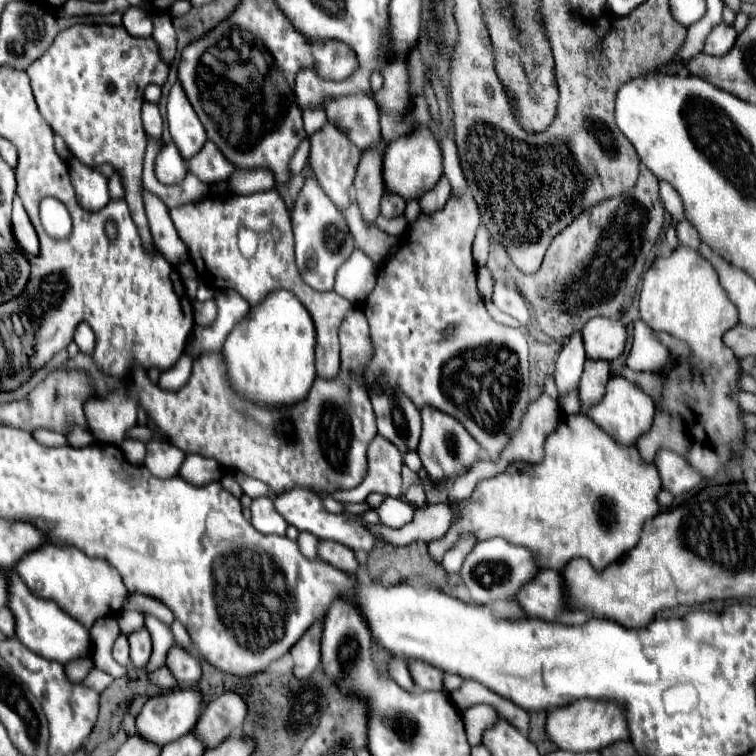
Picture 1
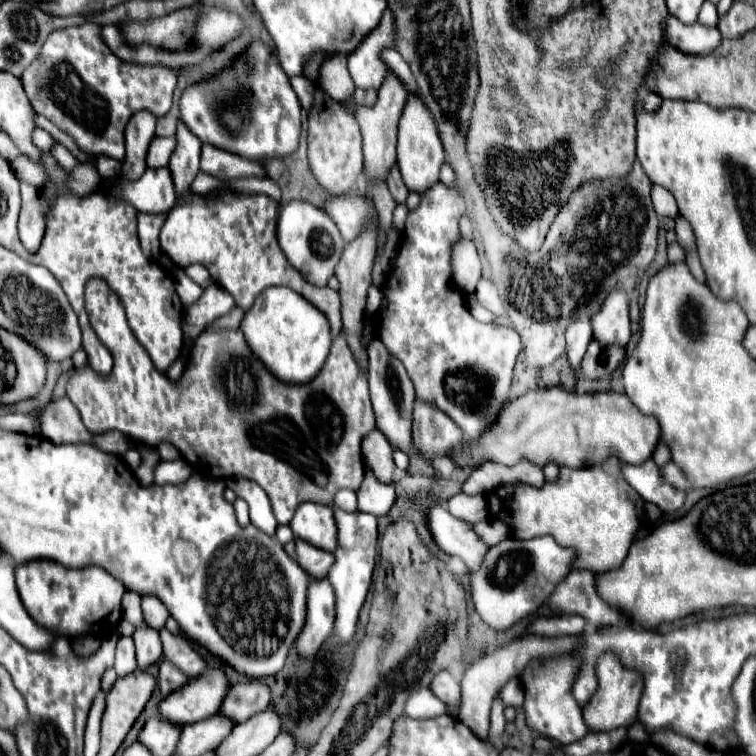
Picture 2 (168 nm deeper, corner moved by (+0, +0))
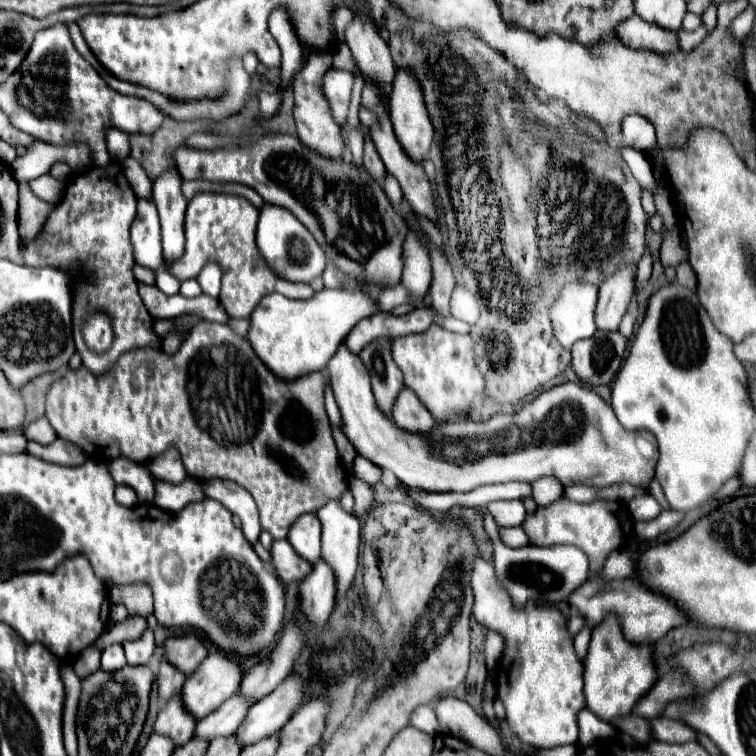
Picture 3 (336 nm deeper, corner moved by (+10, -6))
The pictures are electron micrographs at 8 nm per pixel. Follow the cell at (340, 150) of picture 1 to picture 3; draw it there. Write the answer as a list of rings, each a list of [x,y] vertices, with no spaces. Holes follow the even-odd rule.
[[[312,52],[308,56],[308,62],[304,66],[304,70],[294,78],[294,98],[296,98],[296,106],[294,106],[294,120],[296,120],[296,130],[298,130],[298,138],[300,142],[310,148],[312,152],[320,154],[326,160],[332,162],[344,162],[344,150],[346,150],[346,140],[342,136],[342,128],[336,124],[332,112],[330,112],[330,104],[328,98],[322,92],[322,78],[326,74],[326,70],[332,68],[332,52]]]

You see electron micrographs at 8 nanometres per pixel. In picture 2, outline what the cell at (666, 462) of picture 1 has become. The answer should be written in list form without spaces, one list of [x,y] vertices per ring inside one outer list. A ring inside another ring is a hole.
[[[648,460],[642,466],[622,466],[622,478],[646,500],[662,512],[676,512],[684,504],[686,492],[672,488],[660,476],[658,466]]]

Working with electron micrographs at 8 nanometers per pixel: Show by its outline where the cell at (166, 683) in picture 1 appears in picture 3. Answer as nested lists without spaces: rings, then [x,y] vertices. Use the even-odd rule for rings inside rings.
[[[162,660],[160,668],[158,668],[158,674],[156,674],[158,696],[162,700],[170,700],[172,696],[180,694],[184,680],[186,680],[186,676],[180,670],[176,670],[172,664],[168,664],[166,660]]]

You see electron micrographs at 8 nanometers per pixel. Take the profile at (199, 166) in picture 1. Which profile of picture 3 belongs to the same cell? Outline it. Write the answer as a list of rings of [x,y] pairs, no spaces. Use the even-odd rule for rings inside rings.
[[[288,134],[264,136],[246,148],[201,150],[180,146],[174,152],[174,162],[184,180],[200,178],[212,182],[238,182],[254,188],[266,204],[276,204],[290,210],[312,232],[316,242],[320,242],[328,260],[364,290],[388,288],[400,282],[402,242],[408,232],[408,226],[388,202],[380,184],[376,184],[376,180],[372,180],[366,172],[356,170],[352,164],[328,164],[326,160],[320,160],[320,156],[316,156],[314,152],[308,152],[308,148],[304,148],[296,136]]]

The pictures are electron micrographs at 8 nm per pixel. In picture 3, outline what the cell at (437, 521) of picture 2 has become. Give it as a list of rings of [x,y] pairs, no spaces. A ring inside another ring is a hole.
[[[482,556],[474,558],[470,586],[474,592],[472,612],[476,620],[506,638],[506,650],[496,674],[496,688],[498,698],[506,706],[506,720],[512,732],[534,748],[576,744],[576,712],[584,706],[584,664],[576,658],[564,614],[554,606],[532,602],[524,608],[514,608],[508,592],[496,584],[492,564]]]

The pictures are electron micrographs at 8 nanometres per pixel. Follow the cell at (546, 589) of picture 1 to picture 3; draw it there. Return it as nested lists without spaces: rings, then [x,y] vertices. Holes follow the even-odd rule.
[[[588,578],[580,588],[570,592],[566,602],[572,610],[584,616],[588,626],[598,626],[604,622],[606,616],[616,614],[620,620],[624,638],[636,644],[656,642],[668,630],[686,622],[684,614],[676,608],[676,604],[670,604],[670,600],[664,600],[664,596],[656,596],[656,592],[648,592],[648,588],[638,584],[634,578],[606,580],[606,582],[600,578]]]

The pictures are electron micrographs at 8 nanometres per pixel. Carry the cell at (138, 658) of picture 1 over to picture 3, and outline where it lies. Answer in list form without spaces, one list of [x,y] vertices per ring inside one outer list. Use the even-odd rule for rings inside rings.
[[[146,630],[142,638],[138,640],[128,640],[124,642],[124,652],[126,660],[130,666],[142,666],[150,662],[150,656],[154,652],[154,636],[152,630]]]

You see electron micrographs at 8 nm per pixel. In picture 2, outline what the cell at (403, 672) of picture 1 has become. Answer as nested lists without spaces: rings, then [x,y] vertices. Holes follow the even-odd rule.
[[[418,688],[410,694],[406,702],[406,716],[410,718],[438,718],[438,714],[448,714],[446,704],[438,700],[428,688]]]

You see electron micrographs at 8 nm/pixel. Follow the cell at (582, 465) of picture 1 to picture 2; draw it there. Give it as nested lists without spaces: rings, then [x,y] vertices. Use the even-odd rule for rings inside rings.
[[[616,458],[606,460],[600,466],[590,466],[582,470],[572,470],[572,468],[562,468],[560,478],[556,482],[546,482],[542,488],[532,488],[532,486],[516,486],[512,494],[512,518],[508,520],[510,532],[514,538],[526,540],[526,538],[536,538],[536,536],[552,536],[560,546],[574,548],[578,558],[574,562],[574,568],[586,568],[594,572],[606,572],[618,568],[628,554],[628,548],[632,544],[632,538],[636,534],[639,526],[644,527],[649,521],[644,521],[645,510],[641,496],[636,494],[620,476],[622,462]]]

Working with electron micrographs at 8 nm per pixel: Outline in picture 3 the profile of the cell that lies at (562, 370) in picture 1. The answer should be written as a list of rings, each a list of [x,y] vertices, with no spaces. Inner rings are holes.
[[[574,282],[564,286],[558,300],[554,302],[550,312],[554,336],[566,350],[570,350],[578,338],[588,338],[596,332],[594,326],[596,292],[598,292],[596,286]]]

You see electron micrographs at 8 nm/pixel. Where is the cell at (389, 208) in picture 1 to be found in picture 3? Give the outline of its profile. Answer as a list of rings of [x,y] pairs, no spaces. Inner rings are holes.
[[[366,140],[366,144],[364,144],[364,168],[366,168],[366,172],[368,172],[374,180],[378,180],[378,182],[384,180],[384,176],[388,174],[388,170],[386,170],[386,166],[384,166],[382,158],[378,156],[374,144],[368,144],[368,140]]]

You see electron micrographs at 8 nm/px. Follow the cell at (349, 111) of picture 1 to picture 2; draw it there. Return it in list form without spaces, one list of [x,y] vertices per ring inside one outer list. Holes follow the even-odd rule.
[[[356,90],[354,98],[362,106],[374,106],[374,102],[376,102],[376,90]]]

